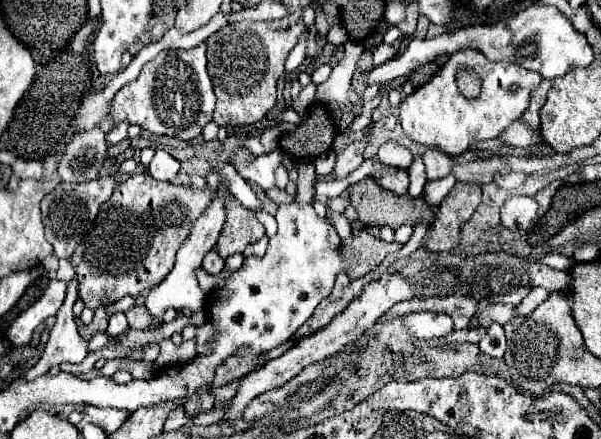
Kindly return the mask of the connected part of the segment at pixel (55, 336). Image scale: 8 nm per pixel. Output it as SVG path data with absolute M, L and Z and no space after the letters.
M74 279L72 283L68 283L68 293L64 299L64 305L60 307L58 315L56 315L56 325L50 331L48 343L44 347L44 353L40 357L40 361L22 371L22 375L18 379L22 381L32 381L40 375L46 375L54 365L60 363L76 363L80 365L88 353L86 341L78 335L76 329L76 321L72 315L72 305L78 299L78 281Z

